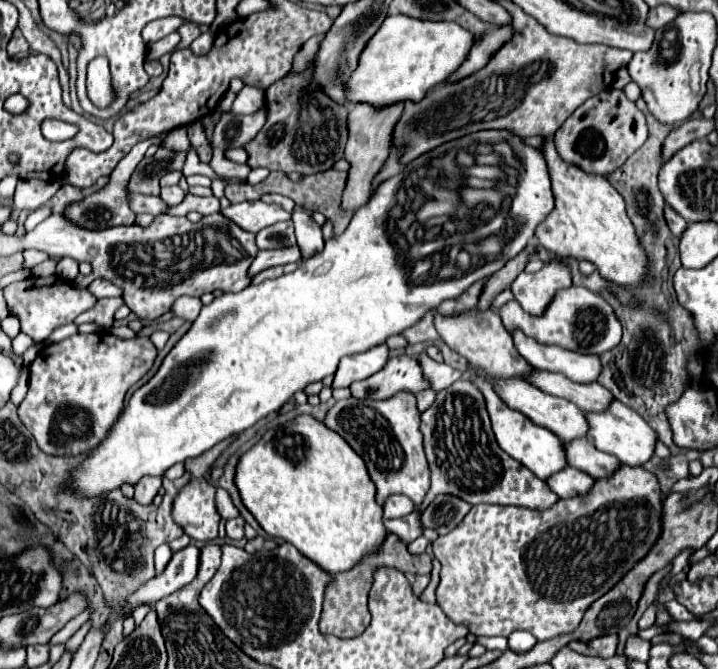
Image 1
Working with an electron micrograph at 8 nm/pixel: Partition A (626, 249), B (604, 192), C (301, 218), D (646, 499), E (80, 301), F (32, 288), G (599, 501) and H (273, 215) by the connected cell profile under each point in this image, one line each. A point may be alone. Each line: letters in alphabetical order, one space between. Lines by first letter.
A B
C
D G
E F
H

